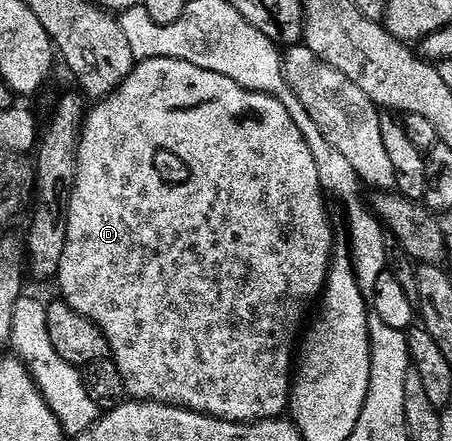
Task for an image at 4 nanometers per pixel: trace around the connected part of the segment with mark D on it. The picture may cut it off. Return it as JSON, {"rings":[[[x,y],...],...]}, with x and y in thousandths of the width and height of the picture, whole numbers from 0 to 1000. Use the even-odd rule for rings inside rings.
{"rings":[[[332,132],[308,138],[294,152],[292,166],[241,218],[215,224],[206,236],[212,238],[206,245],[201,238],[192,247],[177,286],[177,329],[168,333],[168,388],[155,417],[155,442],[146,454],[150,510],[146,512],[133,608],[122,624],[122,633],[133,635],[131,669],[157,698],[173,703],[173,712],[181,712],[181,721],[199,721],[199,730],[208,730],[217,739],[217,748],[239,778],[243,812],[257,823],[261,848],[270,853],[283,898],[294,909],[338,907],[343,916],[381,916],[387,925],[418,925],[423,934],[447,934],[454,943],[480,943],[487,952],[515,952],[522,961],[555,961],[569,952],[608,952],[626,946],[637,934],[642,828],[648,823],[650,791],[657,787],[659,764],[666,760],[668,737],[675,732],[673,714],[681,707],[681,689],[697,692],[710,678],[717,642],[726,637],[726,610],[739,578],[735,508],[726,501],[726,472],[717,465],[721,438],[704,413],[704,374],[695,370],[695,349],[686,349],[686,331],[677,331],[677,313],[668,313],[668,295],[659,295],[659,286],[650,286],[650,268],[642,268],[642,259],[633,259],[633,240],[624,240],[624,231],[615,231],[606,220],[544,204],[535,195],[527,195],[527,186],[518,186],[491,168],[473,168],[473,159],[447,159],[447,150],[429,150],[429,141],[412,141],[394,132]],[[352,345],[374,345],[376,351],[392,354],[416,379],[416,410],[409,417],[372,420],[345,392],[336,361]]]}

